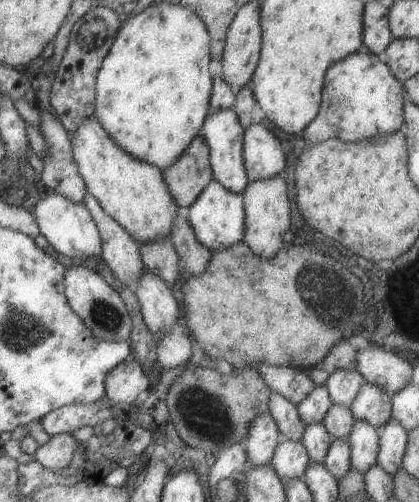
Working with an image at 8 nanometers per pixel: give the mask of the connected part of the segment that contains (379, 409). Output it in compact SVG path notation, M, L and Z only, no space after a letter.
M363 382L359 393L350 405L355 420L367 422L375 429L391 419L390 397L380 387Z

